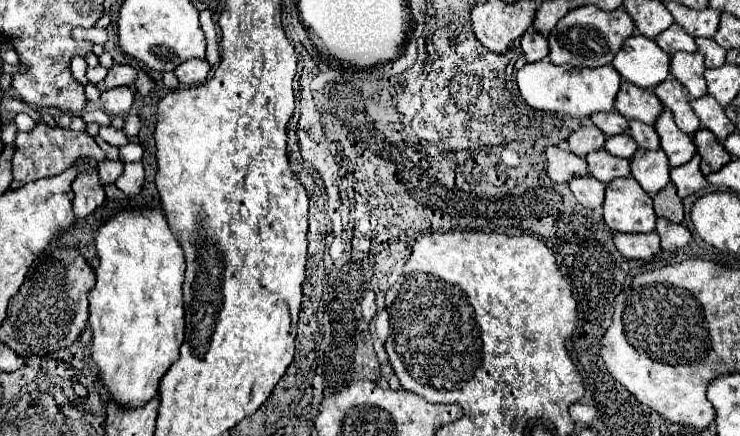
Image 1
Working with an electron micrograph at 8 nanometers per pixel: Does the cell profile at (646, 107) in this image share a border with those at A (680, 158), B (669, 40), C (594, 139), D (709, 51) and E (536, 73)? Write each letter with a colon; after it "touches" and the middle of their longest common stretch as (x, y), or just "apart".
A: touches (658, 116)
B: apart
C: apart
D: apart
E: touches (616, 94)

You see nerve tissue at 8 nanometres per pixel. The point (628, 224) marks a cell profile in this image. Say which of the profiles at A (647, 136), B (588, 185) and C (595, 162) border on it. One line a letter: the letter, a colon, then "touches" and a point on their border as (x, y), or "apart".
A: apart
B: touches (604, 196)
C: touches (617, 177)

